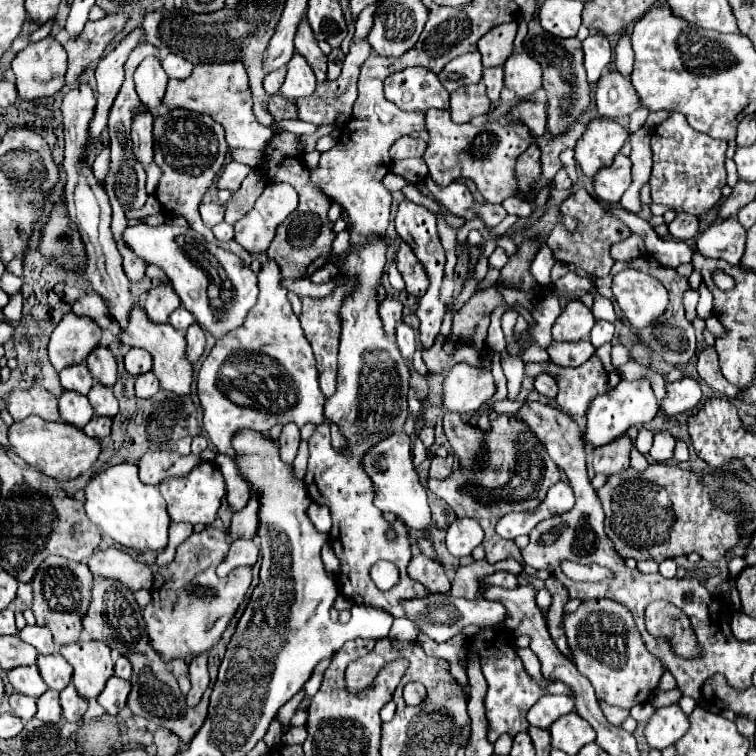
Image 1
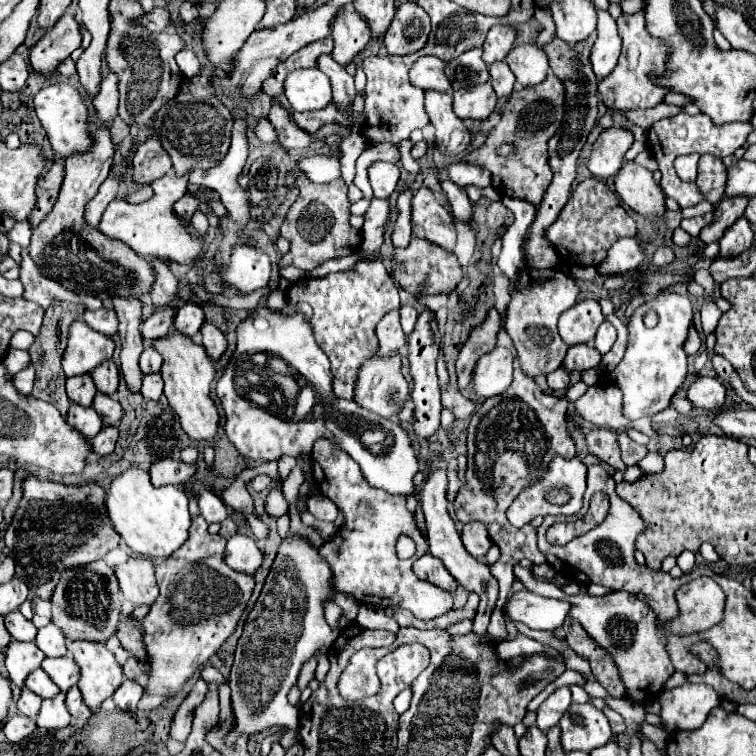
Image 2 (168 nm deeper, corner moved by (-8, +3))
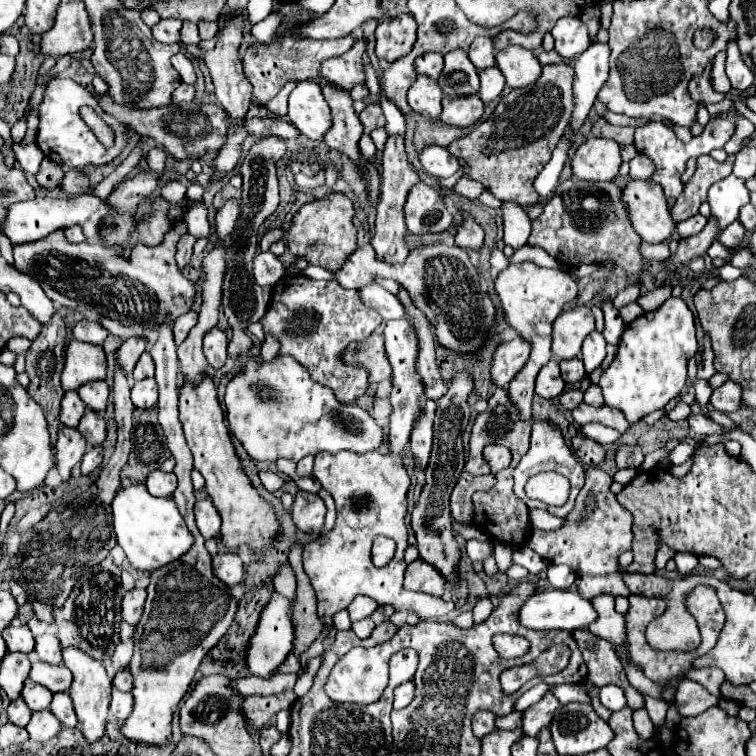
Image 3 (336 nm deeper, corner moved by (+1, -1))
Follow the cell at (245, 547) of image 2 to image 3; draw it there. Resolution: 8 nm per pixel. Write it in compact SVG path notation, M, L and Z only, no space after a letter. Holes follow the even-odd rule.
M219 552L213 556L213 572L231 588L243 580L243 562L237 552Z

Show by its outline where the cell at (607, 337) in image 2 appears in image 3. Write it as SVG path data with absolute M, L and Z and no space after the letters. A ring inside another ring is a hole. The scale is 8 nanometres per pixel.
M591 332L585 342L583 342L583 350L581 350L581 360L585 362L585 370L587 374L591 374L597 366L601 366L605 358L605 338L601 332Z

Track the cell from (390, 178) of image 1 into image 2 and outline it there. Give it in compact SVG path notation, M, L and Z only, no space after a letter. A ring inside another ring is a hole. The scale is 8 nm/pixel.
M374 162L368 168L368 180L372 184L374 196L390 196L400 178L398 167L389 162ZM392 174L392 176L390 176Z

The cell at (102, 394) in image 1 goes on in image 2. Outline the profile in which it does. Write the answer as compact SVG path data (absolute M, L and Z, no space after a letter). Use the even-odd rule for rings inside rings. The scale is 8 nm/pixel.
M98 392L96 398L94 398L92 408L100 414L104 426L116 426L120 422L120 418L122 418L122 406L112 396L106 396L106 394Z

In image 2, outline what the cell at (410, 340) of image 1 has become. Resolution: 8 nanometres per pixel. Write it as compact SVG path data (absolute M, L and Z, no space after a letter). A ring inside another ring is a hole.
M408 304L400 306L400 320L402 320L402 328L404 328L406 334L412 332L412 328L416 324L416 318L418 318L418 310L414 306L408 306Z

